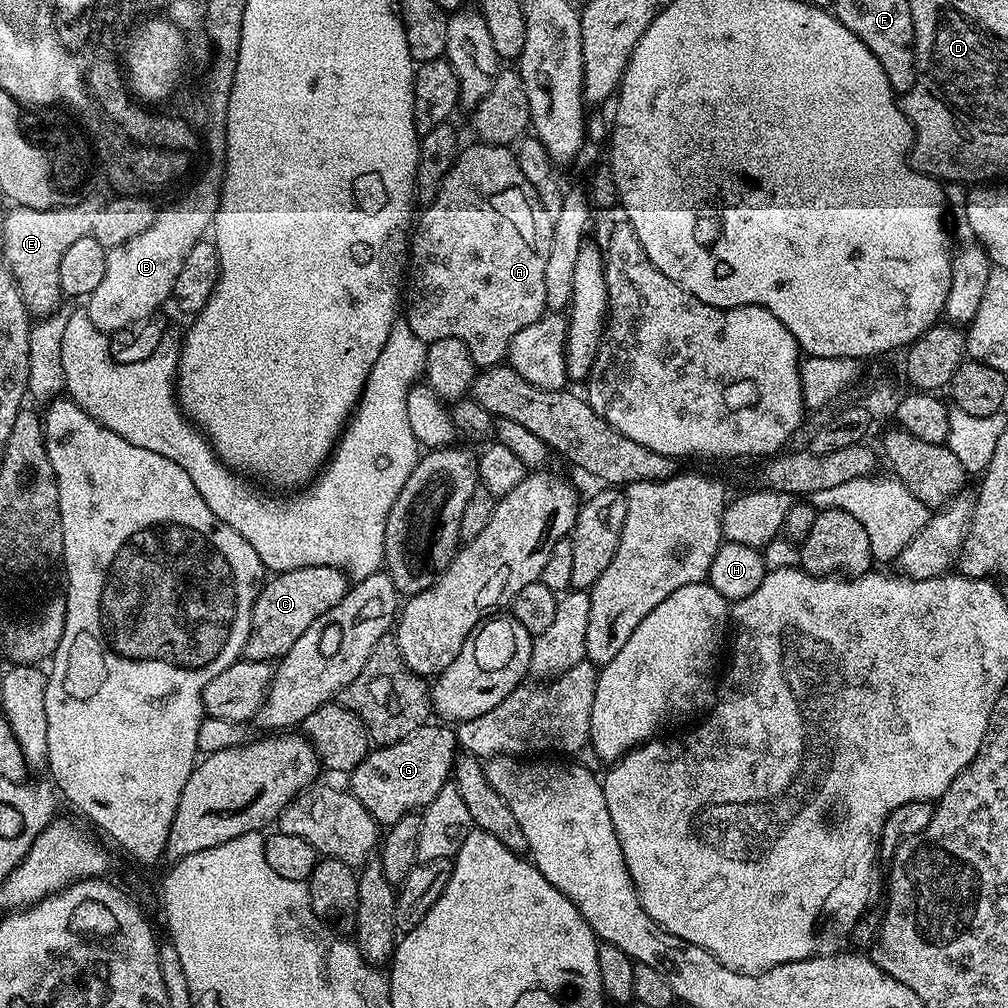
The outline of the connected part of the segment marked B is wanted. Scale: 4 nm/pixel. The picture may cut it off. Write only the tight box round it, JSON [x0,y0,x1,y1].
[86,162,223,334]

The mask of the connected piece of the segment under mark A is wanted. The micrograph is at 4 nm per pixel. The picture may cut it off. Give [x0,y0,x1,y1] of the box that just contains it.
[402,143,553,370]

